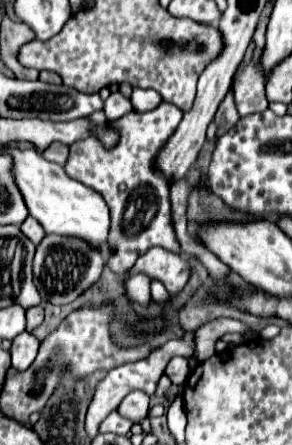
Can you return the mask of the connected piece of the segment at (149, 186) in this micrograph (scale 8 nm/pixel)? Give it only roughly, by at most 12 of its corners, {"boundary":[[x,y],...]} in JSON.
{"boundary":[[162,102],[112,122],[120,142],[70,148],[66,174],[110,208],[106,266],[180,252],[170,184],[152,172],[182,112]]}

